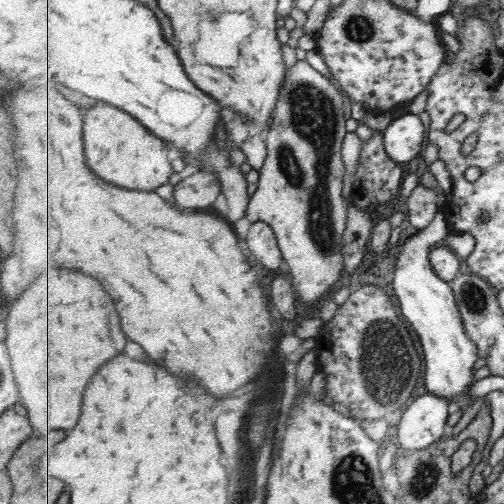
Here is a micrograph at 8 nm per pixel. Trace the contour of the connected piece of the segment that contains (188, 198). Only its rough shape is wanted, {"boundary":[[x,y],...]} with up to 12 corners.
{"boundary":[[201,170],[175,185],[174,204],[209,208],[222,193],[214,171]]}

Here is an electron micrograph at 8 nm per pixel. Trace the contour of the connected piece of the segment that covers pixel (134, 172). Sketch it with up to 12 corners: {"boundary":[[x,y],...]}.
{"boundary":[[104,101],[84,112],[89,168],[155,192],[175,172],[165,139]]}

